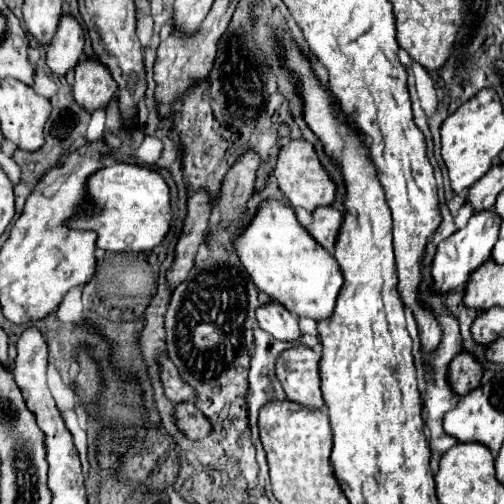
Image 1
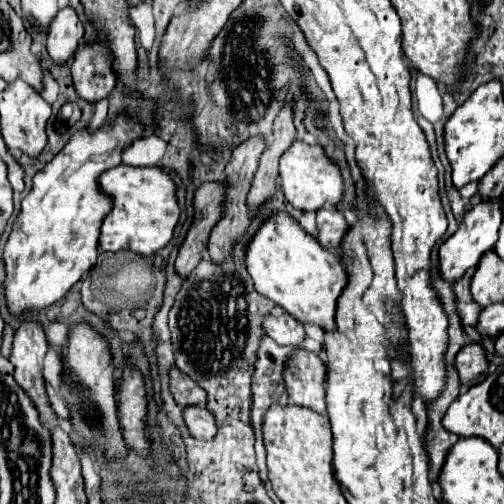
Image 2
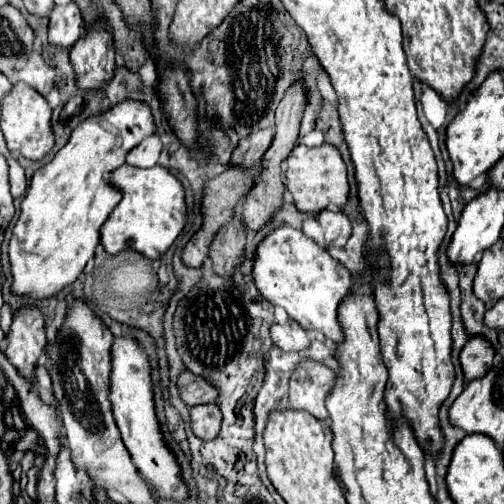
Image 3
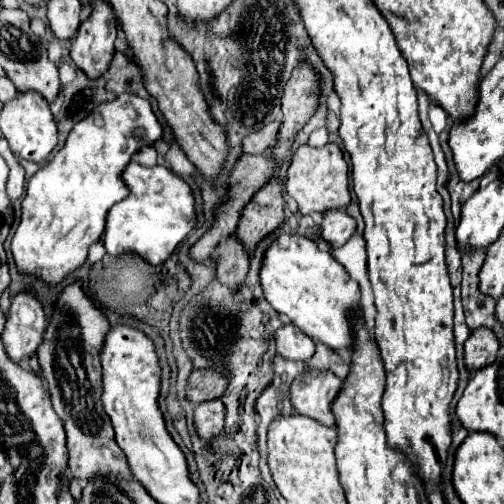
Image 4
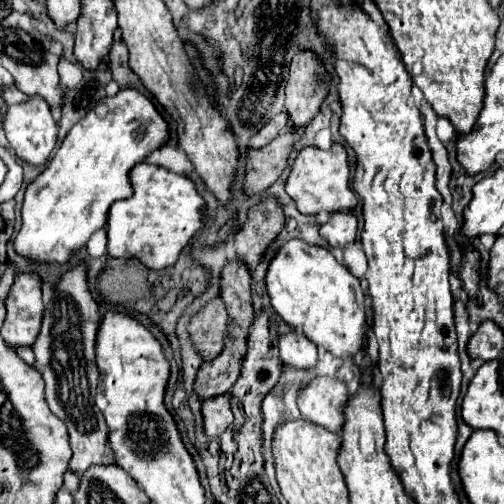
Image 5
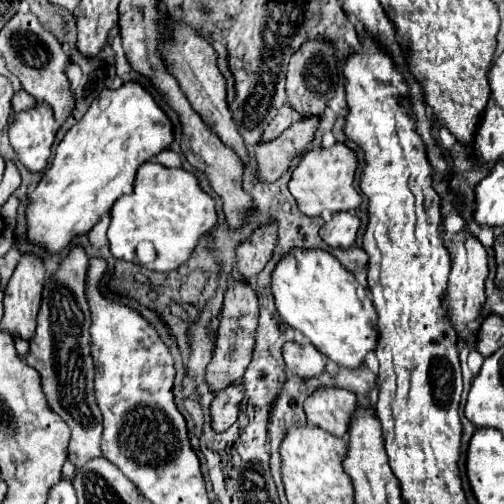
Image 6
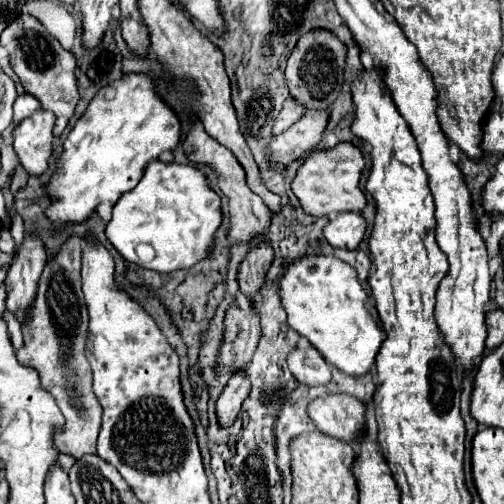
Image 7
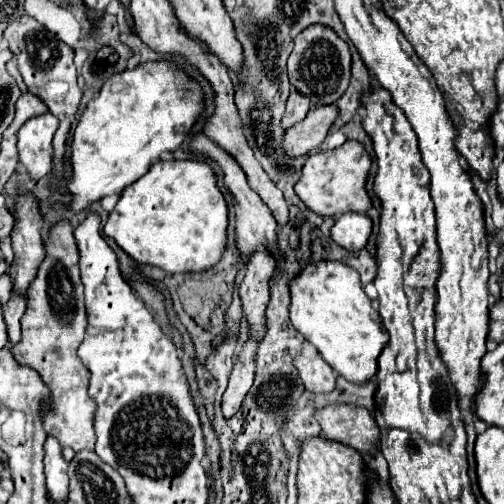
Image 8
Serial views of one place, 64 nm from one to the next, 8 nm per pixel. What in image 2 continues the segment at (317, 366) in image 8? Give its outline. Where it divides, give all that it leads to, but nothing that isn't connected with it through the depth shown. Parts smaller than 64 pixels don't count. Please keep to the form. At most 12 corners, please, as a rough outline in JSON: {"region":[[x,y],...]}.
{"region":[[286,312],[268,314],[264,330],[280,346],[304,342],[304,326]]}

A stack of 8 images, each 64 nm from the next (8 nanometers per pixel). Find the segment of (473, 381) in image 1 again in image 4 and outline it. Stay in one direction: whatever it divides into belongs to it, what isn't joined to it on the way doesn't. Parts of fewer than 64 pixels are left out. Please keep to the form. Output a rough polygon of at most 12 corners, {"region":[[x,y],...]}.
{"region":[[476,328],[464,344],[468,370],[496,360],[500,340],[490,328]]}

